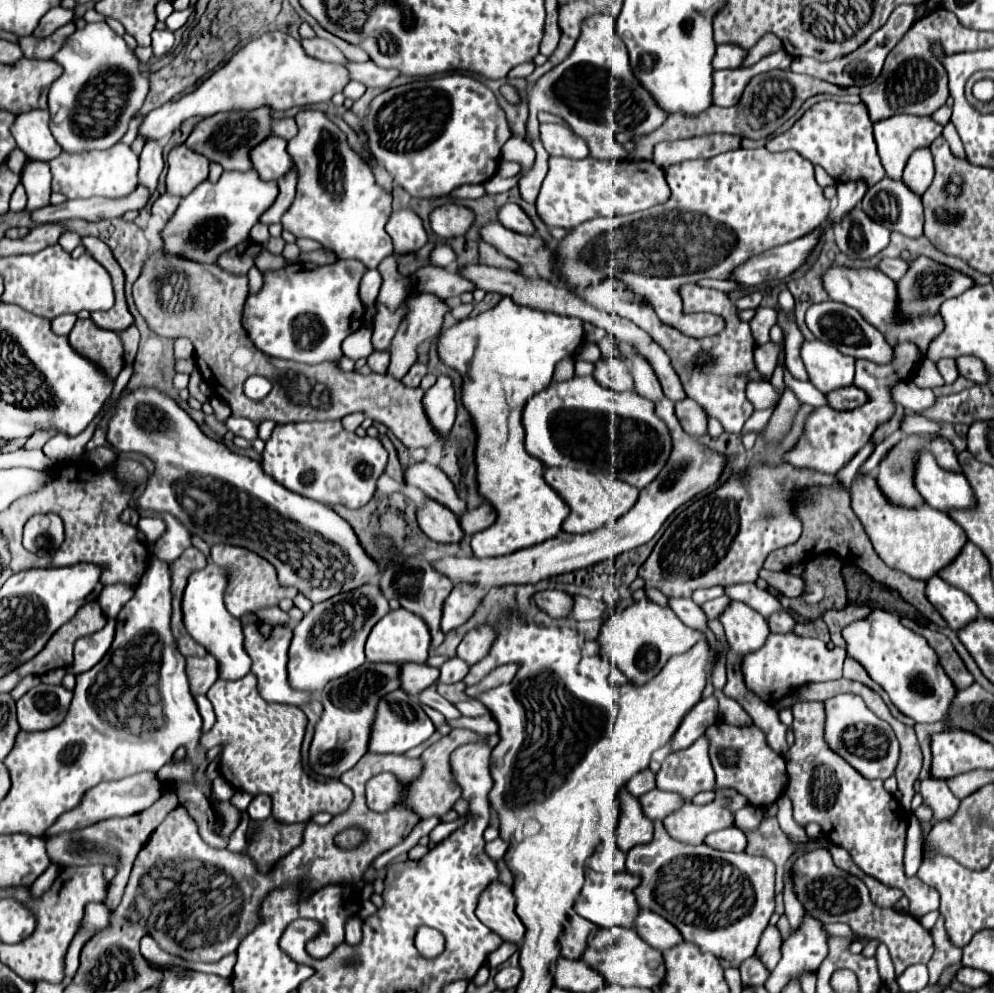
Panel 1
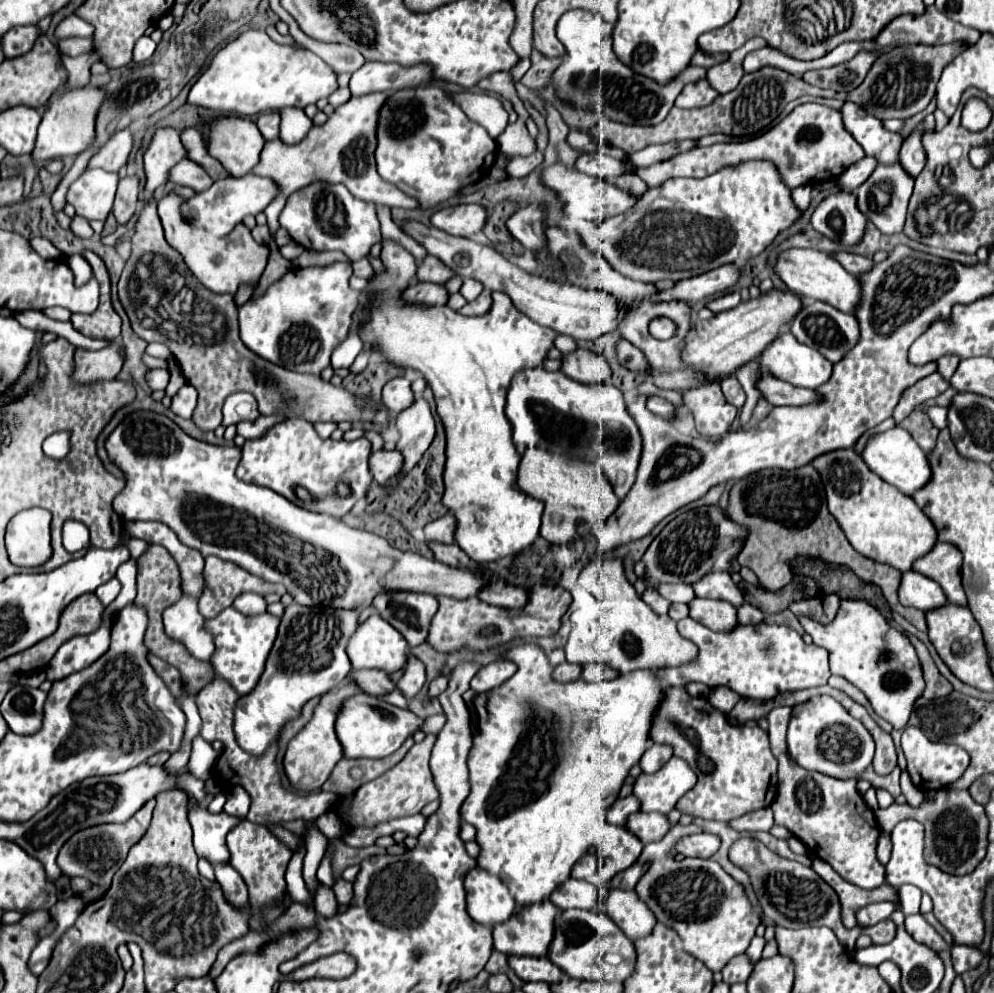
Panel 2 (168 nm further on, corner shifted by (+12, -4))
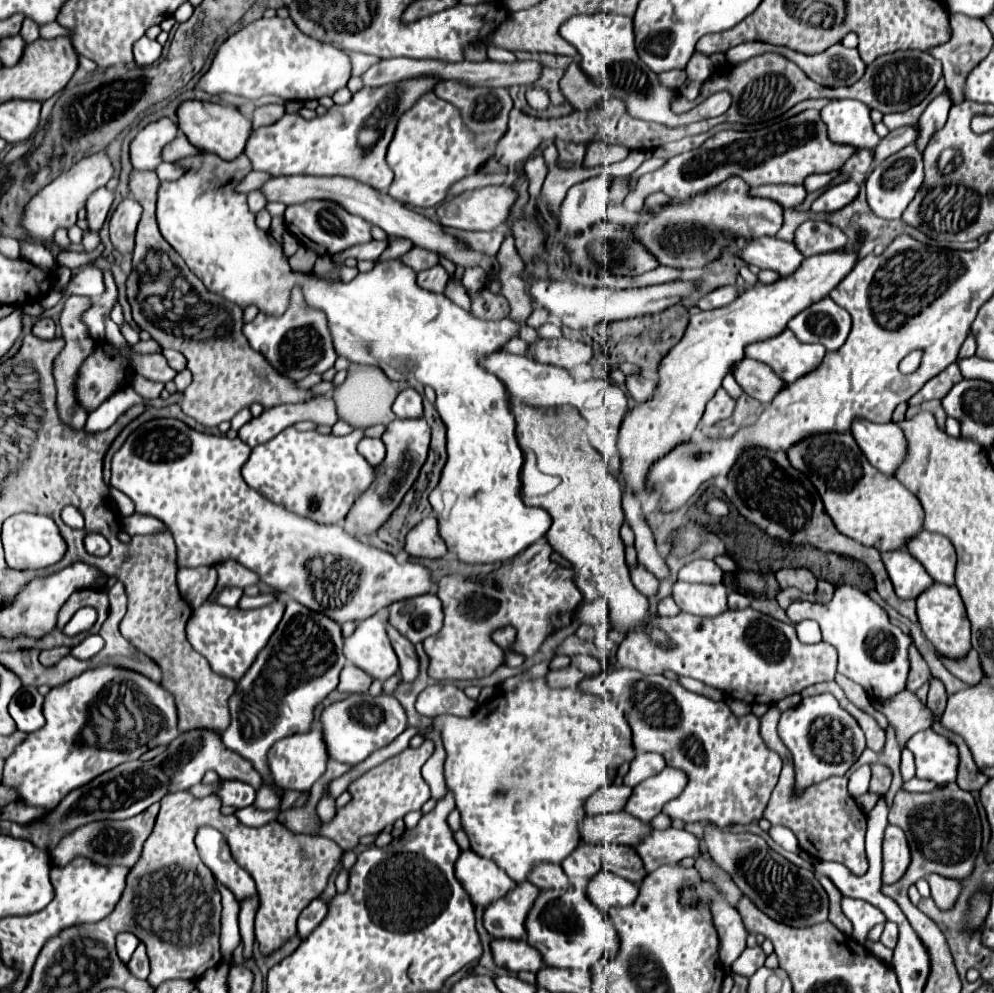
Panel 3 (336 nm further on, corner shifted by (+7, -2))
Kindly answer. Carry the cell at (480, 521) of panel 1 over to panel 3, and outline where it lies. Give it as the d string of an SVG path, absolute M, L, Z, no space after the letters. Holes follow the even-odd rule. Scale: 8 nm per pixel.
M425 517L405 537L405 553L411 557L439 559L445 557L447 547L437 533L437 519Z

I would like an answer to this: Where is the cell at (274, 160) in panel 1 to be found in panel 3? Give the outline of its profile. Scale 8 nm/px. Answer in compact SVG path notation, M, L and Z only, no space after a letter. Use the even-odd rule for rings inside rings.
M183 101L177 109L177 127L199 151L215 153L225 161L231 161L245 151L245 143L251 133L251 121L243 117L239 109L205 101Z

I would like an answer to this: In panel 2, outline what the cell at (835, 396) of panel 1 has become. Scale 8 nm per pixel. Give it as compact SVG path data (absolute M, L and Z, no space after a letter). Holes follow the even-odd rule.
M768 373L760 377L758 389L762 391L764 399L768 399L772 405L810 405L810 403L820 401L820 395L814 389L794 387Z

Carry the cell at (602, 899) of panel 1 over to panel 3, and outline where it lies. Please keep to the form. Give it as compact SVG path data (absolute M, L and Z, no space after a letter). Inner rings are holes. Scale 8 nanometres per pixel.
M541 861L539 865L535 865L531 869L531 873L527 875L527 881L533 883L535 887L539 887L539 889L551 889L551 887L567 889L569 887L569 879L563 873L561 865L547 863L547 861Z

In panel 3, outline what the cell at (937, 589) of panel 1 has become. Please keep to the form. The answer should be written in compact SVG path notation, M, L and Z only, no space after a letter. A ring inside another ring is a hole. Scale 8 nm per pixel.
M905 549L885 551L881 553L881 559L899 599L915 599L923 593L923 589L927 589L927 585L933 583L923 565L919 565L919 561L915 561L915 557L911 557Z

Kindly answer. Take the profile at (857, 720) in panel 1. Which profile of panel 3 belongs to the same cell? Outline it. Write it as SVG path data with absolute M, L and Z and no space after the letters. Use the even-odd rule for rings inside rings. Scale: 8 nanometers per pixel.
M829 693L801 699L797 707L781 713L777 733L793 755L795 795L801 795L807 787L829 777L845 775L845 771L859 759L861 751L865 749L865 735L861 727Z

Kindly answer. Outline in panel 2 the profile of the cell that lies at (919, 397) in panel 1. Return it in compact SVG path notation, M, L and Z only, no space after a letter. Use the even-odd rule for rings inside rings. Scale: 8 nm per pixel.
M918 405L916 411L926 411L926 415L930 417L930 421L932 421L938 429L944 429L944 427L948 425L948 421L946 421L948 409L946 409L946 407L938 407L938 405Z

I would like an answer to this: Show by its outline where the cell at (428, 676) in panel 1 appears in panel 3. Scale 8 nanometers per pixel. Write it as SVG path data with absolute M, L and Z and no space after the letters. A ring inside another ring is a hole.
M345 665L337 689L343 693L365 693L369 685L371 685L371 677L365 671L361 671L355 665Z

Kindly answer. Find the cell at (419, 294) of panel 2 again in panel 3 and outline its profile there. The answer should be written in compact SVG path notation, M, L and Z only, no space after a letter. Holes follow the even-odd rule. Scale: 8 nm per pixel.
M433 265L433 267L417 273L417 285L427 289L427 291L435 291L435 293L445 291L447 279L449 279L449 275L441 265Z

